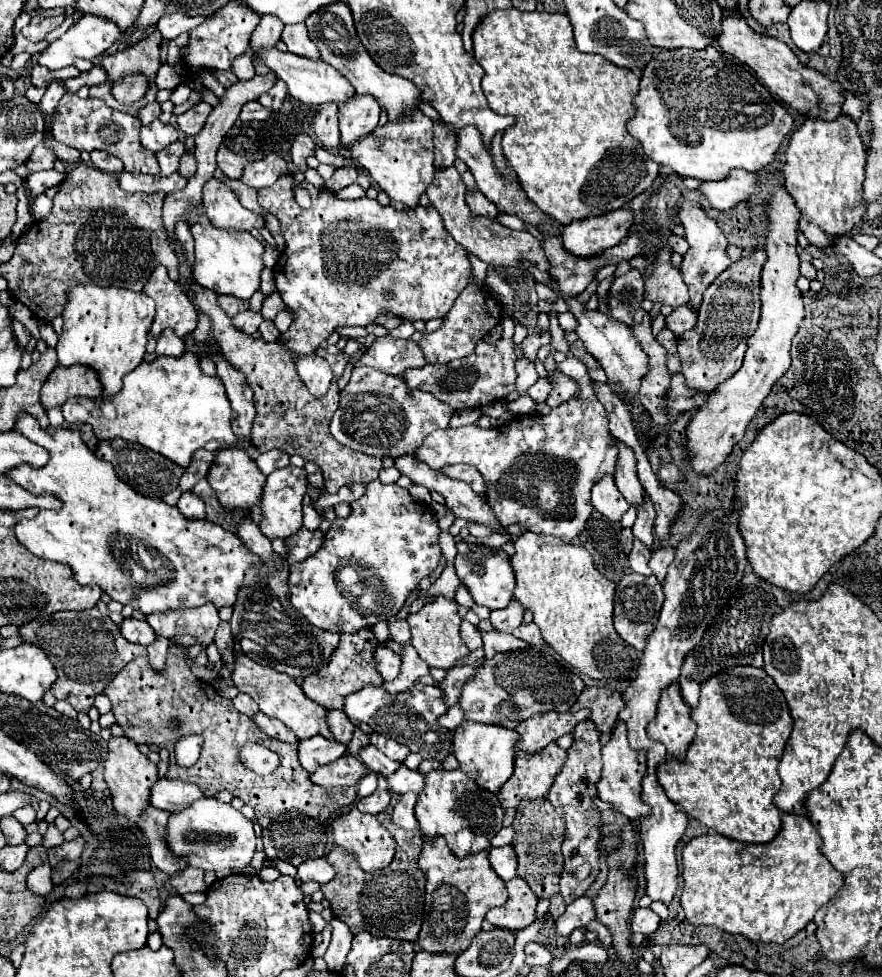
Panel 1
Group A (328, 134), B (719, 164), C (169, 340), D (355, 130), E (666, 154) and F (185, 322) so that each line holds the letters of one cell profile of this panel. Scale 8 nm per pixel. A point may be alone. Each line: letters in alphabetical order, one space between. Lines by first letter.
A
B E
C
D
F

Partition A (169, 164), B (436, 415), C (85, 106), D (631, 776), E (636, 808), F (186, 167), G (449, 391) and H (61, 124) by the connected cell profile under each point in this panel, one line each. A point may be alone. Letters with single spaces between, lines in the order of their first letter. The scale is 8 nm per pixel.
A
B
C H
D E
F
G

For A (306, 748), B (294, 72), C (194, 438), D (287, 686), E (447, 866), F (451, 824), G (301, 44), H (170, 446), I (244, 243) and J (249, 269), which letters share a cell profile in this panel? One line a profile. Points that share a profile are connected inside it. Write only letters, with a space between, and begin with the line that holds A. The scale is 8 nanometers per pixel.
A
B
C H
D
E
F
G
I J

